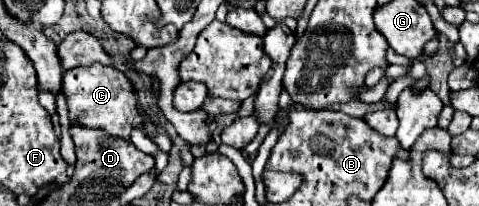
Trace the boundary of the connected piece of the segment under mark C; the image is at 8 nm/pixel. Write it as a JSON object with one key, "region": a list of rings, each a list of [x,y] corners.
{"region":[[[101,64],[77,66],[63,74],[61,86],[63,86],[61,90],[67,96],[71,120],[79,120],[87,128],[101,128],[103,132],[125,138],[125,140],[129,140],[129,134],[133,128],[143,128],[141,126],[143,120],[135,108],[131,80],[121,70],[107,68]]]}

